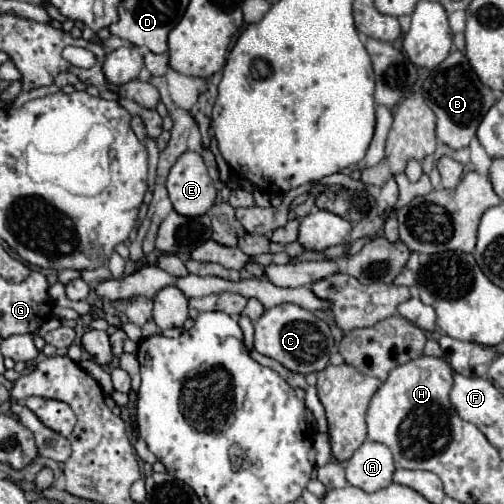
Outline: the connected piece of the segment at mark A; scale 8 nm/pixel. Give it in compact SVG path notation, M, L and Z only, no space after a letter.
M363 442L345 464L347 482L365 492L377 492L393 482L393 456L379 442Z

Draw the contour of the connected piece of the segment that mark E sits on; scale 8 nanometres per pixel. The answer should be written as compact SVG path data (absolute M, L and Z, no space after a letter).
M197 152L179 156L167 178L169 198L173 208L185 216L203 216L213 204L217 190L207 174L203 158Z

